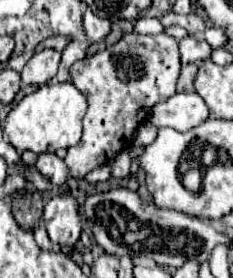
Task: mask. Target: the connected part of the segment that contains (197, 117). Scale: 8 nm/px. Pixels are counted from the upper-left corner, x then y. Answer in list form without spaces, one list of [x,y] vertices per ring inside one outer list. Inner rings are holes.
[[[183,92],[171,96],[161,104],[155,104],[149,120],[157,128],[171,126],[179,132],[187,132],[199,126],[207,116],[209,116],[209,108],[205,100],[197,92]]]

